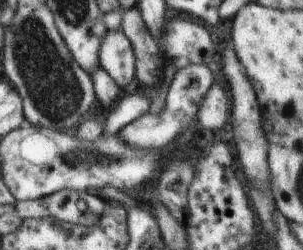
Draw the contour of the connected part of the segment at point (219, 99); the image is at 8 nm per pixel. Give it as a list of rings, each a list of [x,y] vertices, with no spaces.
[[[212,84],[207,94],[204,94],[196,118],[203,128],[209,128],[212,131],[223,128],[225,122],[231,121],[229,98],[225,96],[225,92],[219,84]]]

